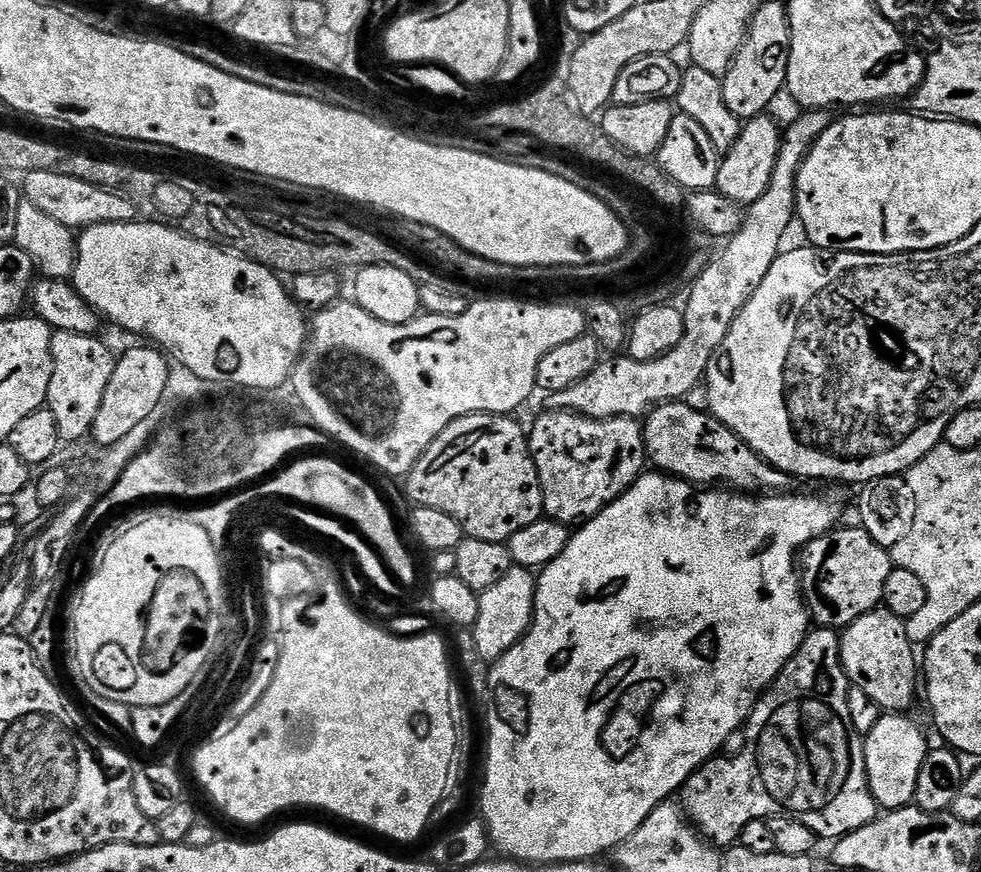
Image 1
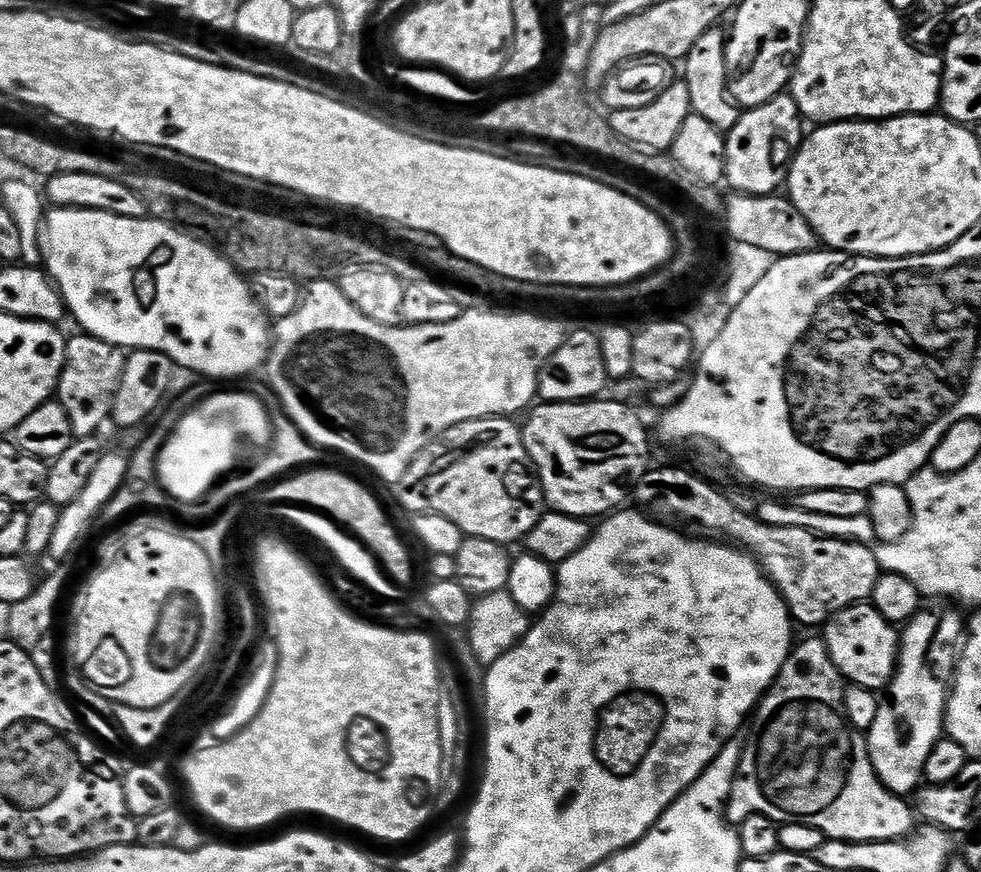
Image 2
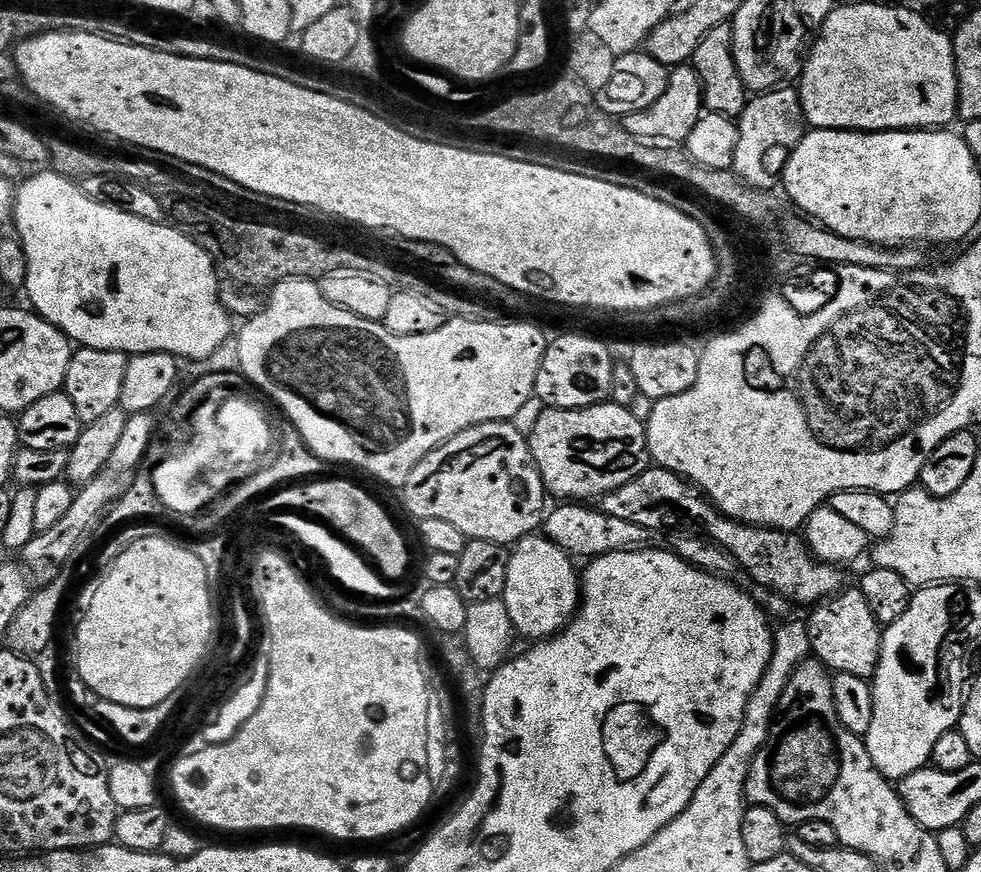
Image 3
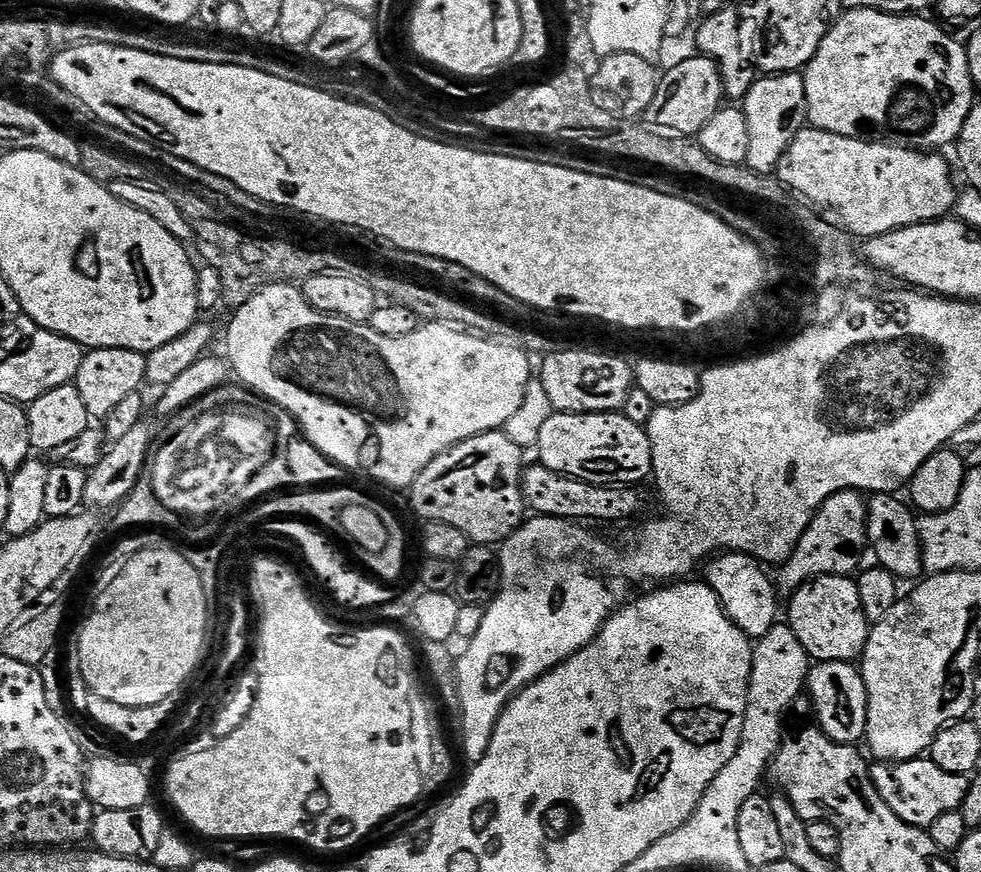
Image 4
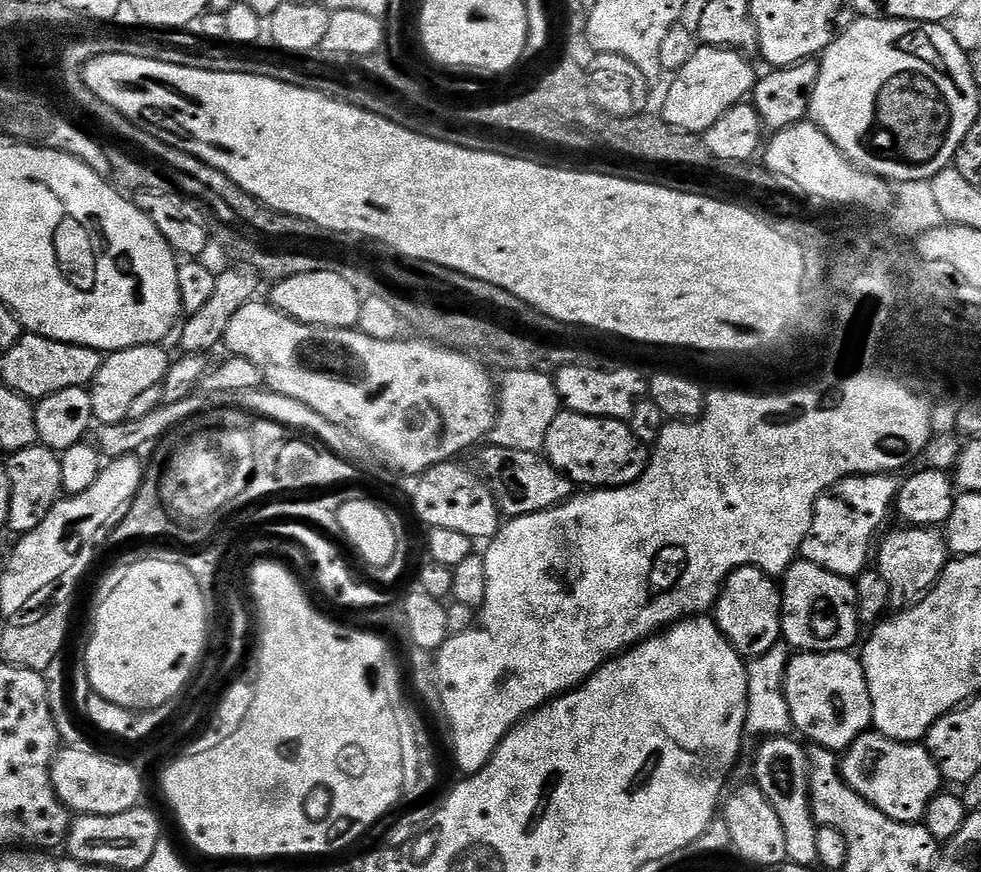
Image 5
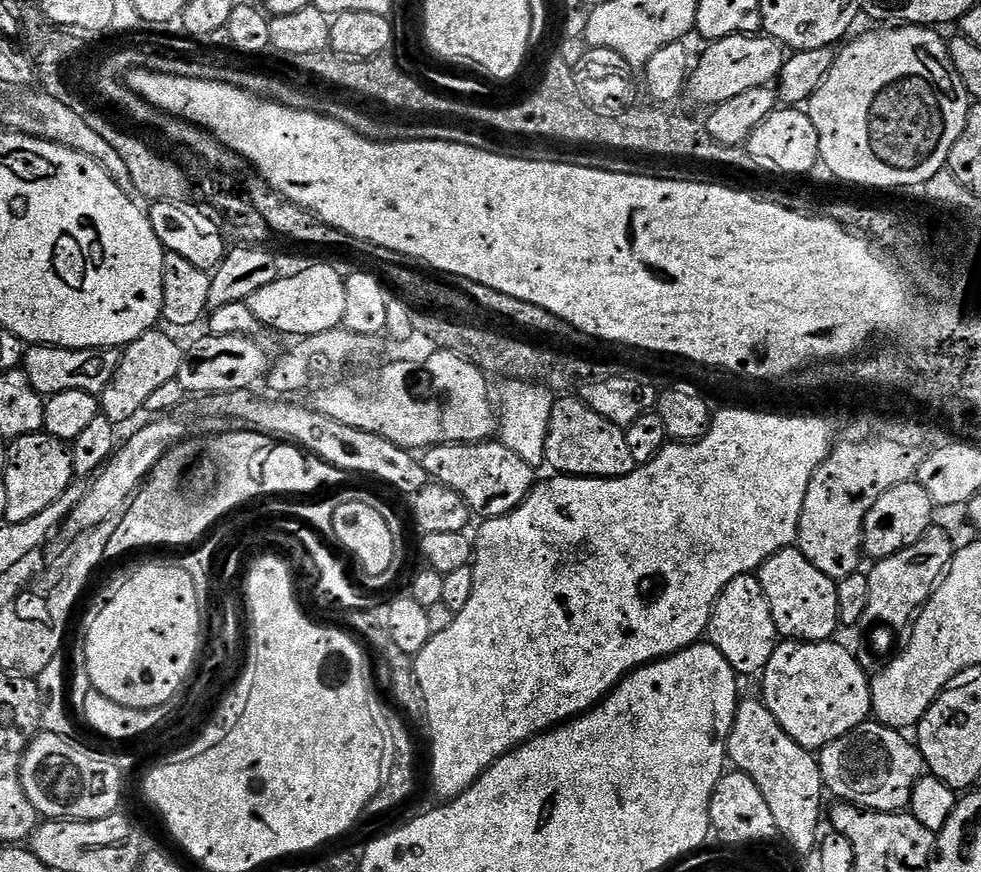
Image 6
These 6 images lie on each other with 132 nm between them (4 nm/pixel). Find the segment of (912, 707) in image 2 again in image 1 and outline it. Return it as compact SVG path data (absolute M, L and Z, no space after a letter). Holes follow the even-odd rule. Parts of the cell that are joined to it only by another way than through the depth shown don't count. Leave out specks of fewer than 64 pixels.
M884 714L864 737L864 761L868 775L868 789L877 805L884 810L909 807L916 799L918 770L928 756L930 743L924 732L908 714Z

